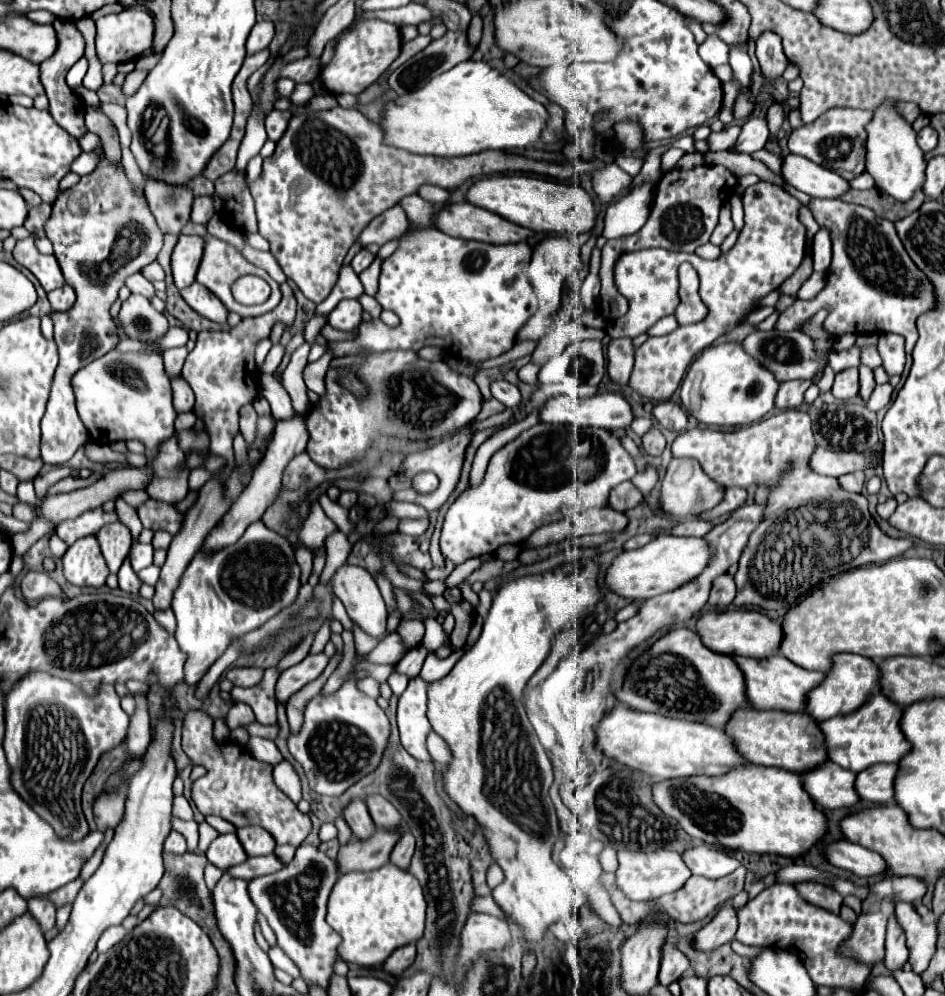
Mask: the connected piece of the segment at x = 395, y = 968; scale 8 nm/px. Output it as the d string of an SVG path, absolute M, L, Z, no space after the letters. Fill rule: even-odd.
M408 943L404 947L398 947L384 963L384 969L392 975L400 975L406 967L410 967L414 963L414 957L416 957L416 945L414 943Z

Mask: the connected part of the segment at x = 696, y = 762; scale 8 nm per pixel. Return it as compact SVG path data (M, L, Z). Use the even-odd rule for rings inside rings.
M618 705L596 727L598 747L616 761L636 767L650 777L664 781L674 777L692 775L724 775L736 767L748 763L738 751L736 741L722 729L712 729L704 723L688 723L678 719L664 719L662 715L650 715L632 711L626 705Z

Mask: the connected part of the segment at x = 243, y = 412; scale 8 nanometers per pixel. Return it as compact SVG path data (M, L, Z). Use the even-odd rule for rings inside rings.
M252 403L244 405L239 411L239 430L245 441L254 443L258 415Z

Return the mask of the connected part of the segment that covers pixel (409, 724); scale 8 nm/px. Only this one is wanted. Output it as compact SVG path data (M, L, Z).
M412 677L398 701L398 729L402 747L418 761L434 761L426 749L426 737L432 731L426 719L428 683L422 677Z

